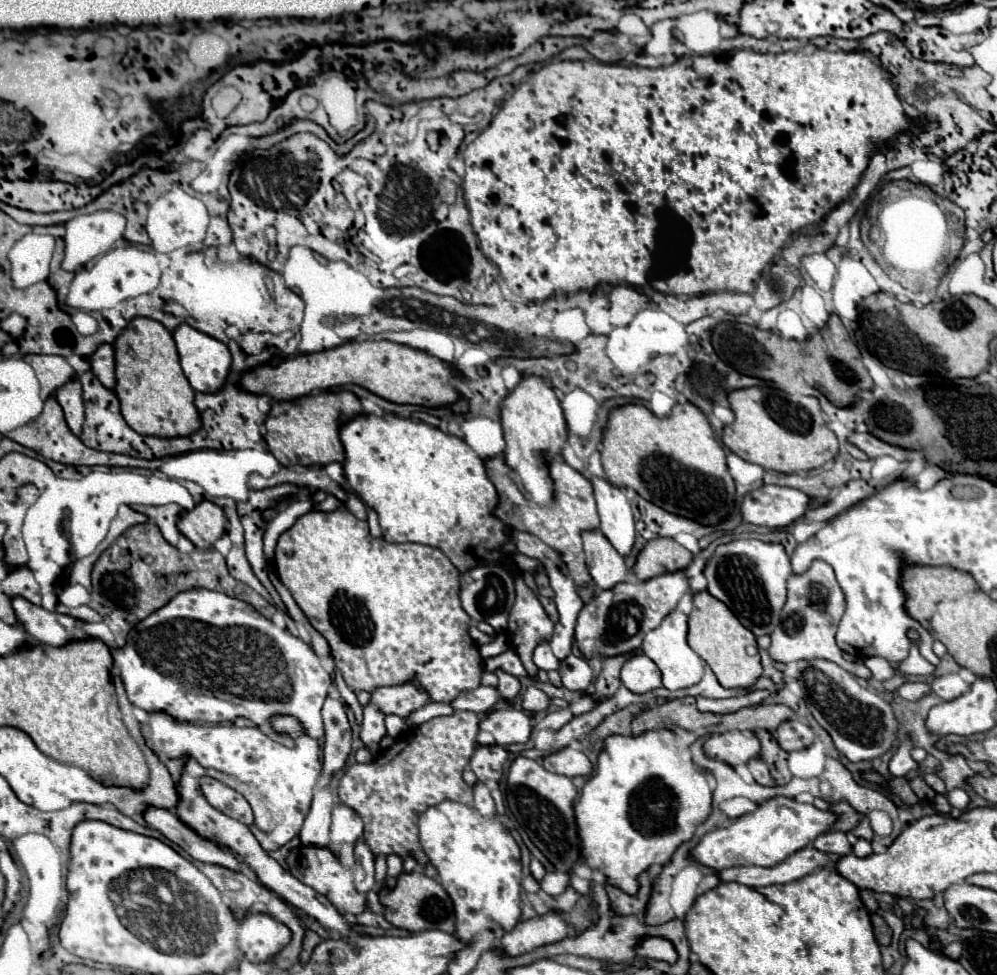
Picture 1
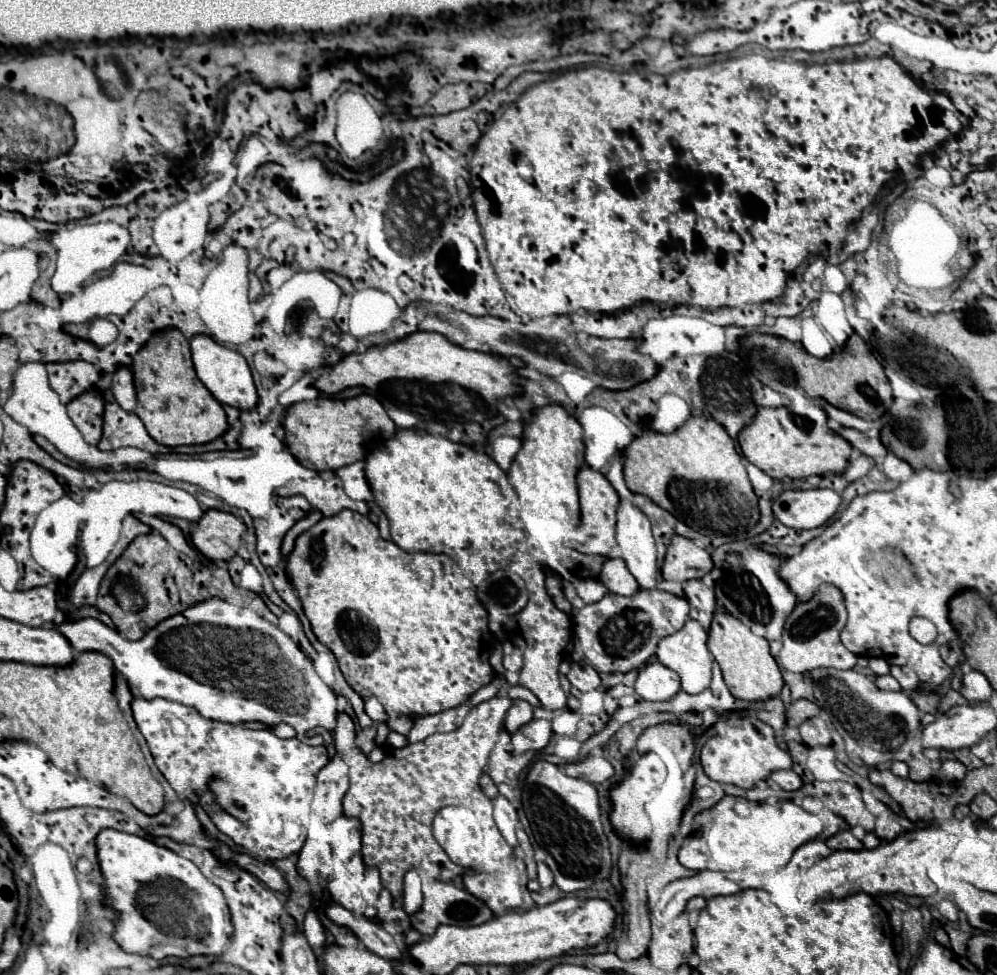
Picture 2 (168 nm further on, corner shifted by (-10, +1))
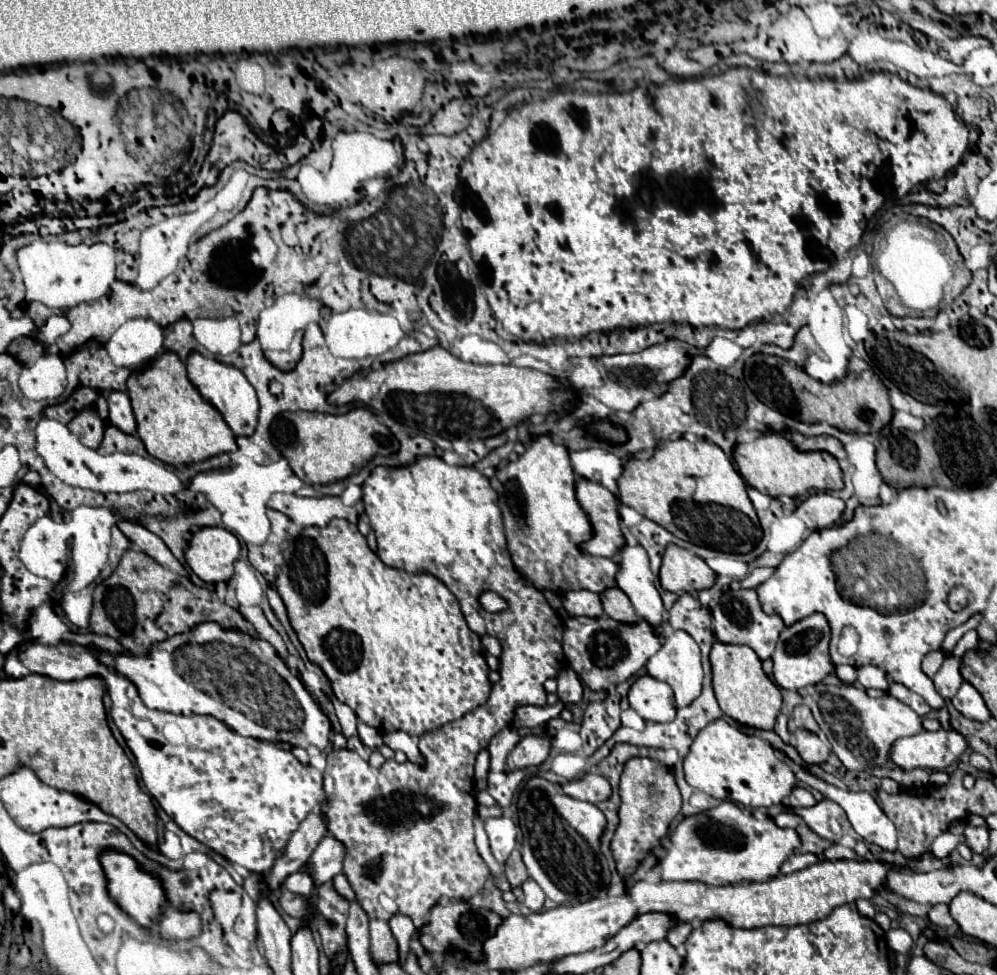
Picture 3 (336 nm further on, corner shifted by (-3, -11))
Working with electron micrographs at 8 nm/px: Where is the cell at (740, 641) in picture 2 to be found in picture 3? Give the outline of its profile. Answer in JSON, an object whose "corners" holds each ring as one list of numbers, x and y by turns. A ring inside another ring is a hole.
{"corners":[[715,640,709,662,713,668,713,690,721,712,745,726,771,730,777,714,781,712,783,698,781,690,763,674,761,660,755,656,755,652,747,646,733,646]]}

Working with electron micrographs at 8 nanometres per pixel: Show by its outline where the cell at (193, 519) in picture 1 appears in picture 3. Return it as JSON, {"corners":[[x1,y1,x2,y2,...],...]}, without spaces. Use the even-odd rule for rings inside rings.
{"corners":[[201,528,189,540,185,560,207,584,227,582,233,576,233,562,239,558,241,542,225,528]]}

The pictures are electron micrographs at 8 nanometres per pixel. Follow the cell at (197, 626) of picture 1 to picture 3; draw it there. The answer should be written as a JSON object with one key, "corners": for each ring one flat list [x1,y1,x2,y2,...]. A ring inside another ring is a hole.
{"corners":[[203,622,187,634,171,636,165,642,157,642,147,656,115,654,113,672,131,678,139,690,143,704,151,710,163,710,171,714,207,714,223,720,233,732,247,738,257,738,265,742,289,742,293,746,315,746,325,750,329,746,331,724,317,702,309,696,307,688,297,676,293,676,283,660,273,652,273,648,261,640,249,638,233,628,223,628,217,622]]}

